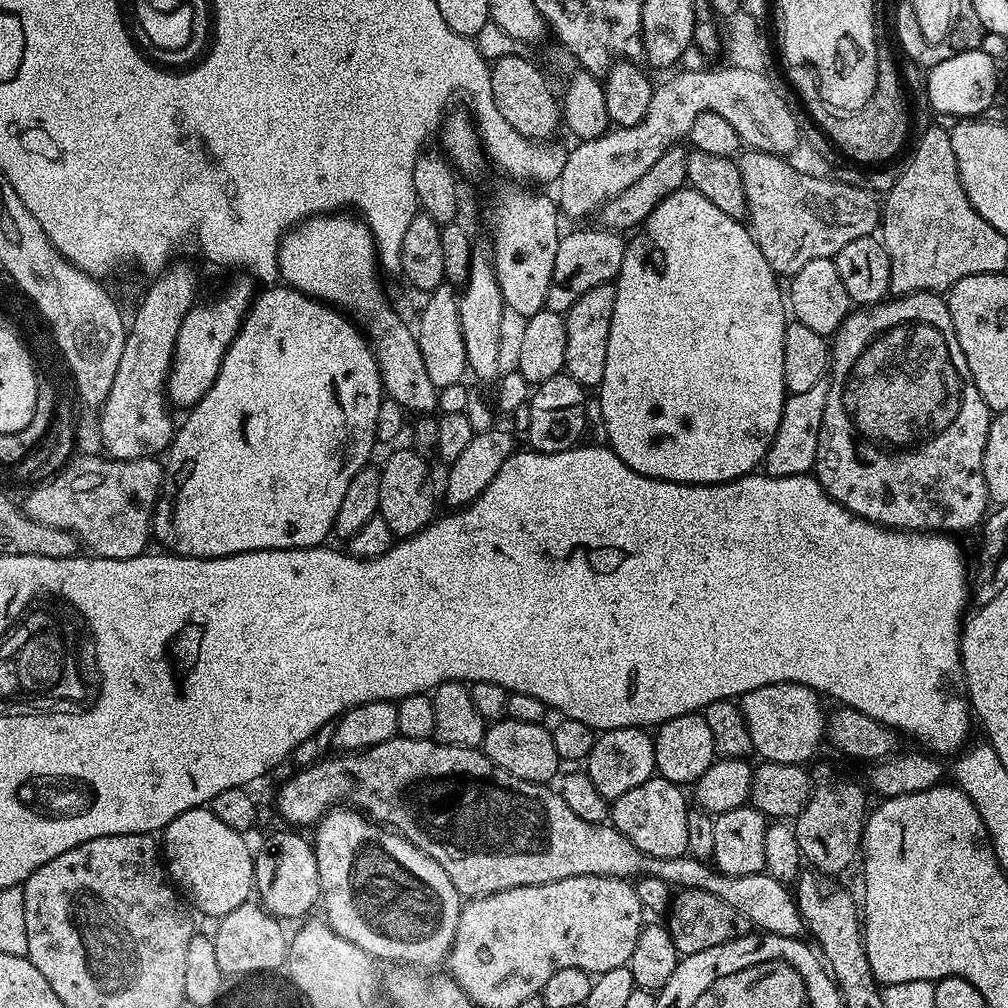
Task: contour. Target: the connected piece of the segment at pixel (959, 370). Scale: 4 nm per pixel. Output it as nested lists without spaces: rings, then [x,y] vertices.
[[[911,292],[909,296],[888,298],[881,303],[849,311],[830,344],[830,378],[831,376],[826,394],[826,410],[822,410],[822,426],[818,430],[818,454],[814,469],[816,480],[824,487],[830,499],[838,501],[846,510],[863,520],[869,520],[871,524],[880,524],[884,528],[895,528],[902,532],[960,534],[956,532],[964,532],[976,523],[977,527],[989,515],[990,501],[984,481],[982,458],[993,413],[986,406],[982,394],[978,394],[978,386],[974,386],[970,366],[966,366],[966,354],[962,354],[962,346],[958,346],[958,334],[954,334],[954,322],[943,295]]]

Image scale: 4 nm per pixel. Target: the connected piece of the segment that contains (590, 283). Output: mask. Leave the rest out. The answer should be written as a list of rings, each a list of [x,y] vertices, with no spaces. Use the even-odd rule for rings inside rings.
[[[580,228],[577,232],[565,231],[558,242],[558,250],[554,258],[554,272],[550,278],[550,288],[546,294],[544,307],[552,312],[566,314],[586,290],[594,286],[611,284],[622,270],[622,258],[626,240],[621,233],[611,228]]]

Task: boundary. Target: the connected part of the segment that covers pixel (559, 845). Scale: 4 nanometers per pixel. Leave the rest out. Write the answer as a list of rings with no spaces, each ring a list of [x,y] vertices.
[[[397,734],[392,740],[370,746],[362,752],[335,755],[329,760],[321,758],[315,764],[294,771],[296,773],[281,786],[276,796],[276,808],[281,818],[289,820],[292,826],[315,826],[329,808],[343,802],[363,812],[377,824],[400,833],[418,850],[434,858],[434,862],[446,870],[450,882],[454,882],[454,890],[458,890],[461,897],[489,896],[514,886],[558,882],[562,878],[575,876],[657,876],[669,886],[697,888],[718,894],[722,902],[730,902],[730,906],[734,906],[734,910],[738,910],[738,914],[746,917],[749,925],[760,932],[797,938],[805,935],[804,919],[796,905],[795,895],[789,885],[778,882],[767,871],[746,876],[726,876],[717,872],[711,863],[687,854],[674,858],[647,856],[611,823],[591,824],[578,818],[578,814],[566,806],[555,787],[514,778],[514,774],[498,767],[480,748],[463,748],[442,744],[435,738],[419,740]]]

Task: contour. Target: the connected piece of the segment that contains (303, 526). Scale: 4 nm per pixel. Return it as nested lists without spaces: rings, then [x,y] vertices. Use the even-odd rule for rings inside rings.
[[[268,286],[264,293],[257,295],[252,301],[238,334],[224,355],[218,378],[208,393],[193,404],[184,425],[175,429],[172,443],[166,449],[164,464],[164,487],[156,500],[156,509],[152,512],[152,536],[165,544],[169,553],[194,558],[222,558],[243,552],[257,552],[271,548],[314,548],[325,543],[324,540],[332,532],[334,514],[338,514],[338,506],[346,489],[350,486],[350,478],[358,474],[369,463],[372,447],[378,444],[376,423],[384,392],[384,384],[380,380],[380,371],[376,365],[376,353],[372,351],[364,334],[347,315],[339,309],[307,296],[296,288]]]

